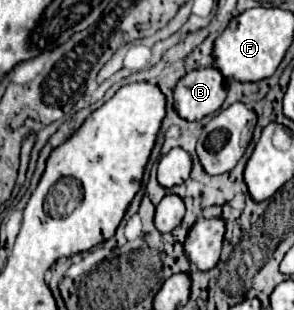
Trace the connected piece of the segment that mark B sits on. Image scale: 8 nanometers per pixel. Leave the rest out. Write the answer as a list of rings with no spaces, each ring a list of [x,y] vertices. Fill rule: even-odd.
[[[199,68],[175,86],[175,108],[185,120],[201,120],[221,108],[227,96],[227,82],[219,68]]]

